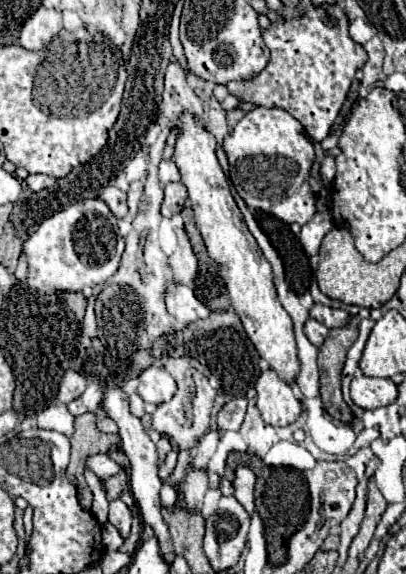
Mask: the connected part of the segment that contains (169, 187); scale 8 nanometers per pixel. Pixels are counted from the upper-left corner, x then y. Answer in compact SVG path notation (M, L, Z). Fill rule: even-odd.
M170 182L164 186L164 200L162 200L162 216L166 218L172 218L176 214L180 214L180 210L184 208L184 202L186 202L188 194L186 194L186 188L180 184L180 182Z

